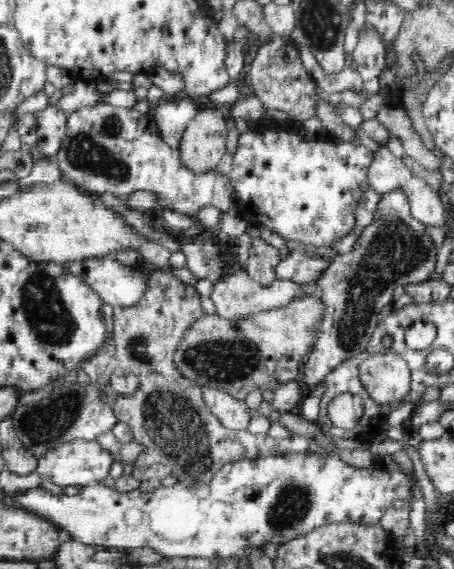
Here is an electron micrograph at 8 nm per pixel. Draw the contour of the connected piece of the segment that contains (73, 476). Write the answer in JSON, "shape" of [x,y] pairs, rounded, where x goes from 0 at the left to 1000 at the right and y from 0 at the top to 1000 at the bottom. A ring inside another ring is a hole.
{"shape":[[[161,773],[104,793],[97,800],[81,801],[84,817],[79,828],[95,844],[110,845],[123,854],[196,854],[209,847],[229,845],[240,835],[253,803],[240,793],[231,793],[211,773],[194,777]]]}

